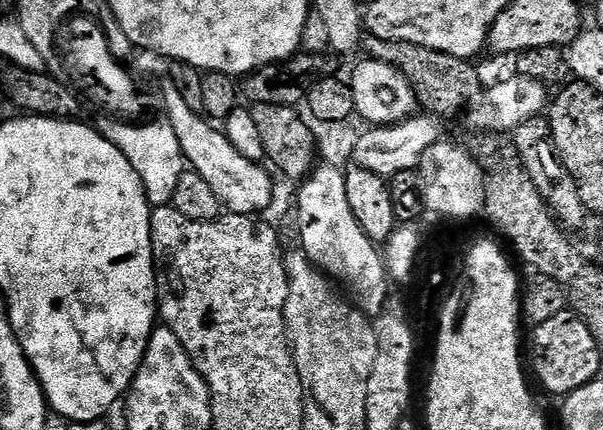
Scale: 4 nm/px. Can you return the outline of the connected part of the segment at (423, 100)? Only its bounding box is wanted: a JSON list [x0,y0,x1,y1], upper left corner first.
[360,34,482,119]

